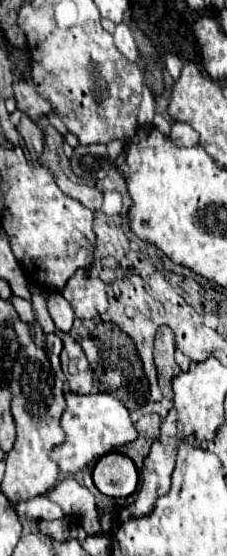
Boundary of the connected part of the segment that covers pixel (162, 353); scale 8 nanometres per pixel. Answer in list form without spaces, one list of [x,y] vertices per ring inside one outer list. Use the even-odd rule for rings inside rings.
[[[161,326],[155,336],[155,366],[159,374],[159,388],[167,400],[173,400],[171,378],[181,372],[179,364],[173,358],[173,352],[175,352],[175,334],[169,326]]]

